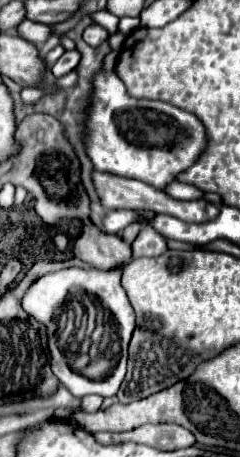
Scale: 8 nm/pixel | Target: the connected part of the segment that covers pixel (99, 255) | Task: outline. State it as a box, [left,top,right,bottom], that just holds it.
[73,222,131,268]

